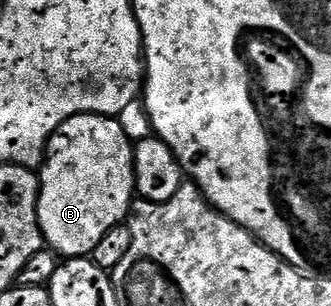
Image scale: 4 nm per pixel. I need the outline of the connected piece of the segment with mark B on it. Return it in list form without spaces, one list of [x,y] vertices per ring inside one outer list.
[[[78,113],[52,134],[38,178],[38,231],[41,240],[59,258],[89,258],[100,239],[127,220],[135,200],[134,145],[124,135],[124,127],[120,127],[117,117]]]

